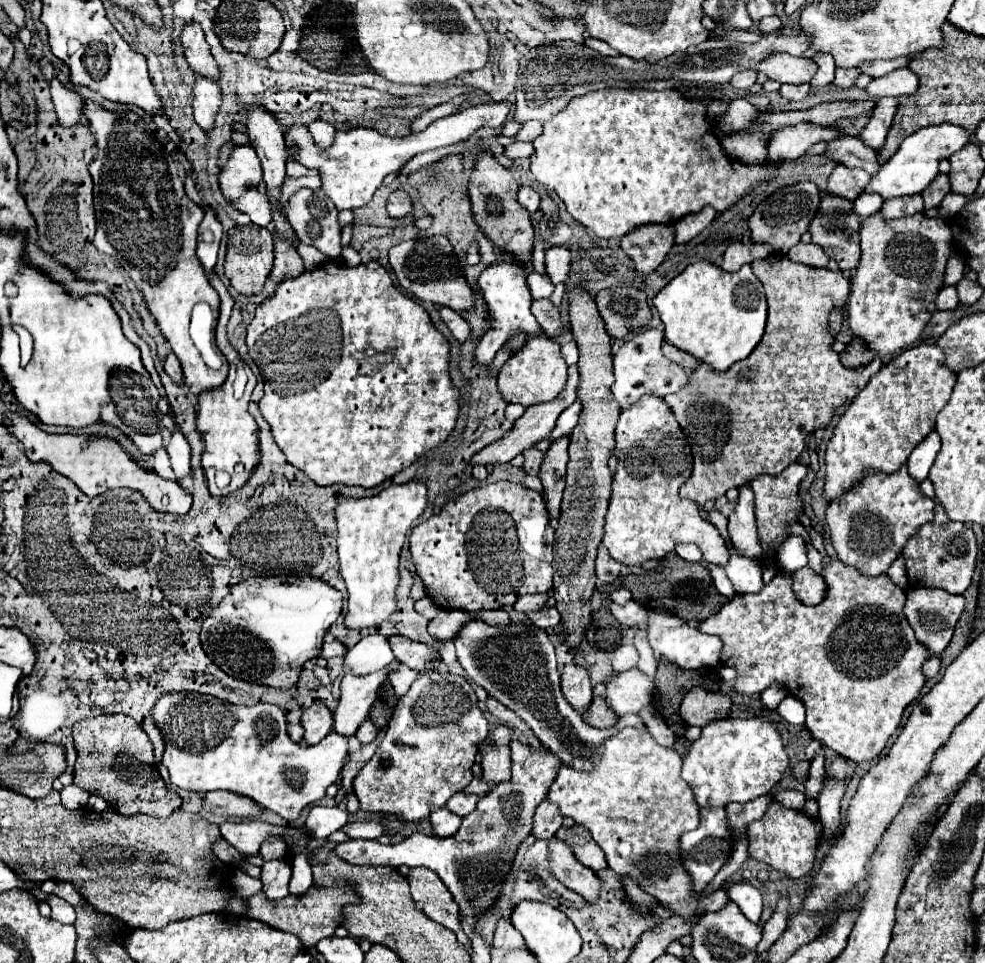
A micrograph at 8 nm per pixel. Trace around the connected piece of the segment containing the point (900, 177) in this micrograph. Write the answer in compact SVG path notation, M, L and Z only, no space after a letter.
M941 123L941 125L923 127L923 129L915 131L913 135L909 135L901 143L899 151L889 161L885 161L881 165L879 173L871 179L871 183L865 187L865 191L879 193L883 199L921 193L939 175L939 161L949 159L953 153L963 149L963 145L967 145L967 141L969 141L969 133L965 129L953 125L953 123Z

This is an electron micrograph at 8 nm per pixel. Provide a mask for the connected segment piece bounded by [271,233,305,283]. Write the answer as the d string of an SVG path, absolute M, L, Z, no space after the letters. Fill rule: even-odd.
M275 233L275 267L271 271L271 279L273 283L283 281L285 277L297 277L305 271L303 267L303 259L299 257L297 249L293 245L289 245L289 241L281 241L281 237L277 237Z

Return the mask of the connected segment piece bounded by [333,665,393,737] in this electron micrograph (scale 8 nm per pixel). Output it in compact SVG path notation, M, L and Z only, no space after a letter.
M387 665L381 671L367 673L367 675L353 675L347 673L341 681L341 699L339 707L333 713L333 729L345 737L355 735L359 725L367 719L371 705L375 703L379 689L387 681L393 665Z

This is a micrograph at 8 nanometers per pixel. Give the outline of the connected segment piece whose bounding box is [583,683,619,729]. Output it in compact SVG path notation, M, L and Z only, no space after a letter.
M599 683L593 687L593 703L583 719L597 729L609 729L609 727L617 725L619 717L611 713L611 709L607 707L607 701L605 701L605 683Z

